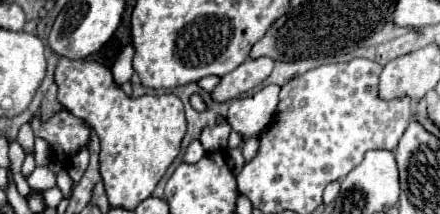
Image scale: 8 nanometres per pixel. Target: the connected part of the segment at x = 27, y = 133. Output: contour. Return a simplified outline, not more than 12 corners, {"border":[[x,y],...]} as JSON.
{"border":[[29,123],[21,127],[17,141],[25,153],[33,153],[35,135]]}

